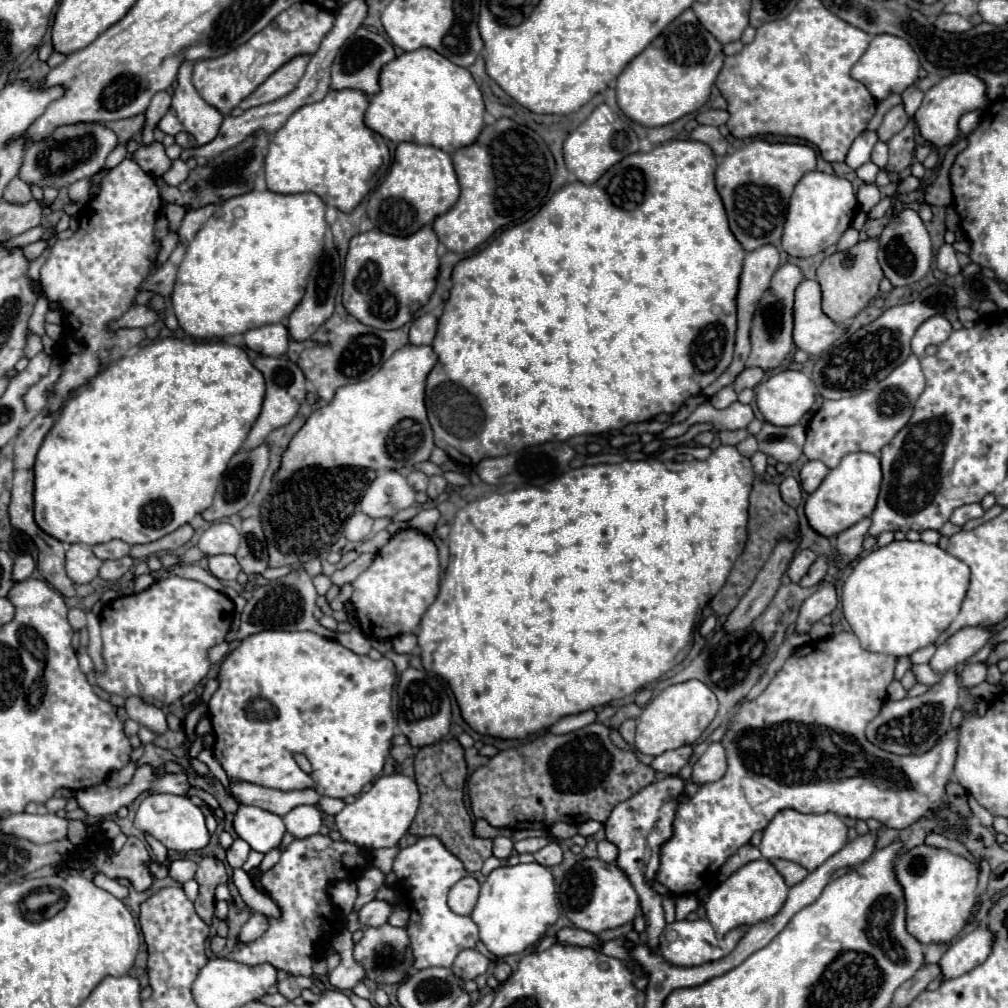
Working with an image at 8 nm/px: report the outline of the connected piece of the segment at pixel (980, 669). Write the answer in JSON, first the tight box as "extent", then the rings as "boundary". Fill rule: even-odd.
{"extent":[961,662,987,690],"boundary":[[[969,662],[961,670],[961,684],[963,684],[963,688],[969,690],[969,688],[981,684],[985,680],[985,676],[987,676],[985,664],[981,664],[981,662]]]}

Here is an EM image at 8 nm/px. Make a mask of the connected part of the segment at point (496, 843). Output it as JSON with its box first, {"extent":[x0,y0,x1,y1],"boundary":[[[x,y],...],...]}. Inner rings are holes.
{"extent":[493,836,513,860],"boundary":[[[497,836],[493,840],[493,854],[499,858],[499,860],[507,860],[513,852],[513,840],[511,838],[505,838],[505,836]]]}

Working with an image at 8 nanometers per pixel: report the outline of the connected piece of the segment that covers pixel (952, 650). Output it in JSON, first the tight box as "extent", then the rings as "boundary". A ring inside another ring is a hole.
{"extent":[929,628,991,672],"boundary":[[[963,628],[961,632],[953,634],[945,644],[937,648],[929,666],[933,672],[947,672],[951,668],[961,666],[967,662],[975,652],[979,652],[991,638],[991,630],[987,628]]]}

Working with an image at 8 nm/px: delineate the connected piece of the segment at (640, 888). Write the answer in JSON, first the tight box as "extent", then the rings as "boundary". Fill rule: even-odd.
{"extent":[605,776,685,952],"boundary":[[[667,776],[661,782],[653,782],[645,786],[637,796],[631,796],[629,800],[617,804],[613,808],[609,820],[605,822],[605,834],[607,840],[617,844],[619,858],[617,866],[629,876],[633,888],[637,890],[641,898],[641,910],[645,914],[645,934],[647,934],[647,946],[651,952],[657,952],[659,946],[659,934],[665,928],[665,916],[661,908],[661,896],[651,890],[651,882],[655,878],[655,872],[659,868],[659,848],[669,840],[673,832],[673,818],[677,808],[677,796],[683,792],[685,782],[677,776]]]}

